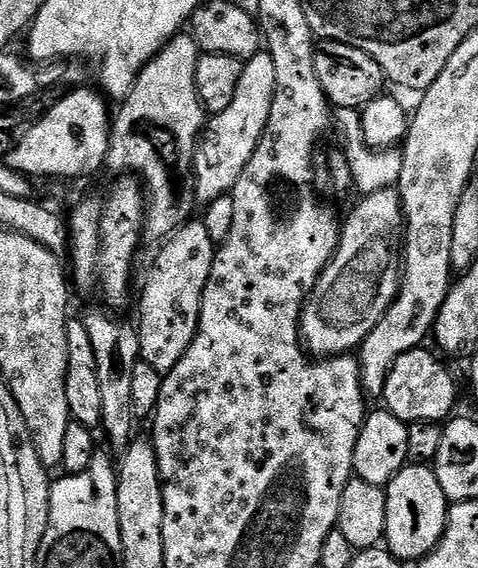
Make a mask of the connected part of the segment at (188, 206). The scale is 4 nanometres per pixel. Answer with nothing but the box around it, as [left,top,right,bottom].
[106,33,205,241]

